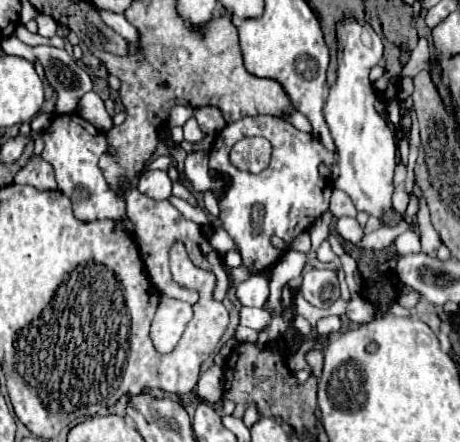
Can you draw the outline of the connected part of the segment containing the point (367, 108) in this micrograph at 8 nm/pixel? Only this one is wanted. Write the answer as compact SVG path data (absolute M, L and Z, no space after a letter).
M345 19L343 21L343 39L341 39L341 47L339 47L339 73L337 73L337 83L329 89L329 97L327 103L323 107L323 115L325 121L331 129L337 153L339 153L339 171L337 177L331 179L335 189L345 191L353 205L357 207L357 211L365 211L377 219L381 219L389 209L391 209L391 197L393 197L393 175L395 175L395 165L397 165L397 141L395 141L395 129L391 125L385 123L385 119L377 113L375 109L375 89L369 81L369 69L373 65L379 63L381 55L383 55L383 43L379 39L379 35L371 29L369 23L357 23L353 19Z

